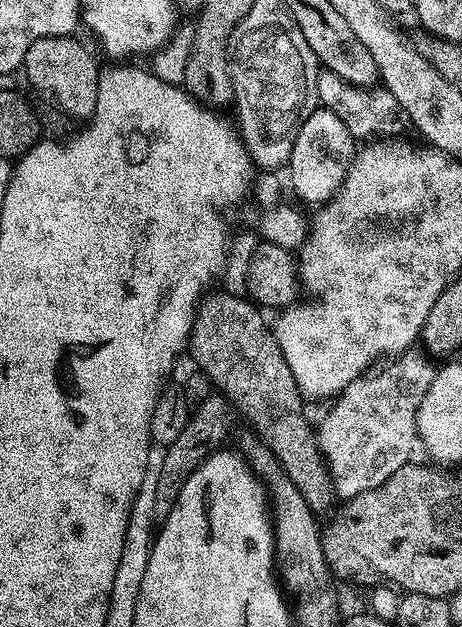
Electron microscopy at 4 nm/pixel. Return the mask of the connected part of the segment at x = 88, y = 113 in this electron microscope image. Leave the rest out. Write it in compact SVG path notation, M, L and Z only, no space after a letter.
M75 35L38 38L38 42L26 50L22 72L28 75L29 82L38 91L45 92L66 115L91 118L98 102L101 69L96 68L91 50L76 39Z

